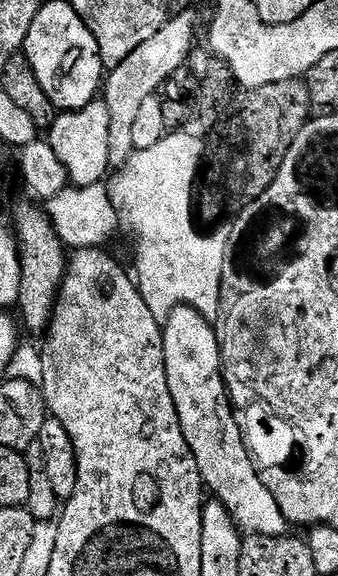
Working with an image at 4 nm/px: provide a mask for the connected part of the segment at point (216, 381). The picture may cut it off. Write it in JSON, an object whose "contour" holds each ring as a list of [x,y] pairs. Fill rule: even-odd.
{"contour":[[[175,307],[163,320],[162,330],[170,397],[174,397],[174,409],[186,437],[186,445],[190,445],[190,453],[194,453],[205,488],[224,503],[236,527],[245,532],[254,535],[289,534],[288,518],[278,509],[278,503],[270,497],[266,485],[262,485],[256,464],[236,423],[236,413],[228,397],[220,365],[217,328],[193,307]]]}

